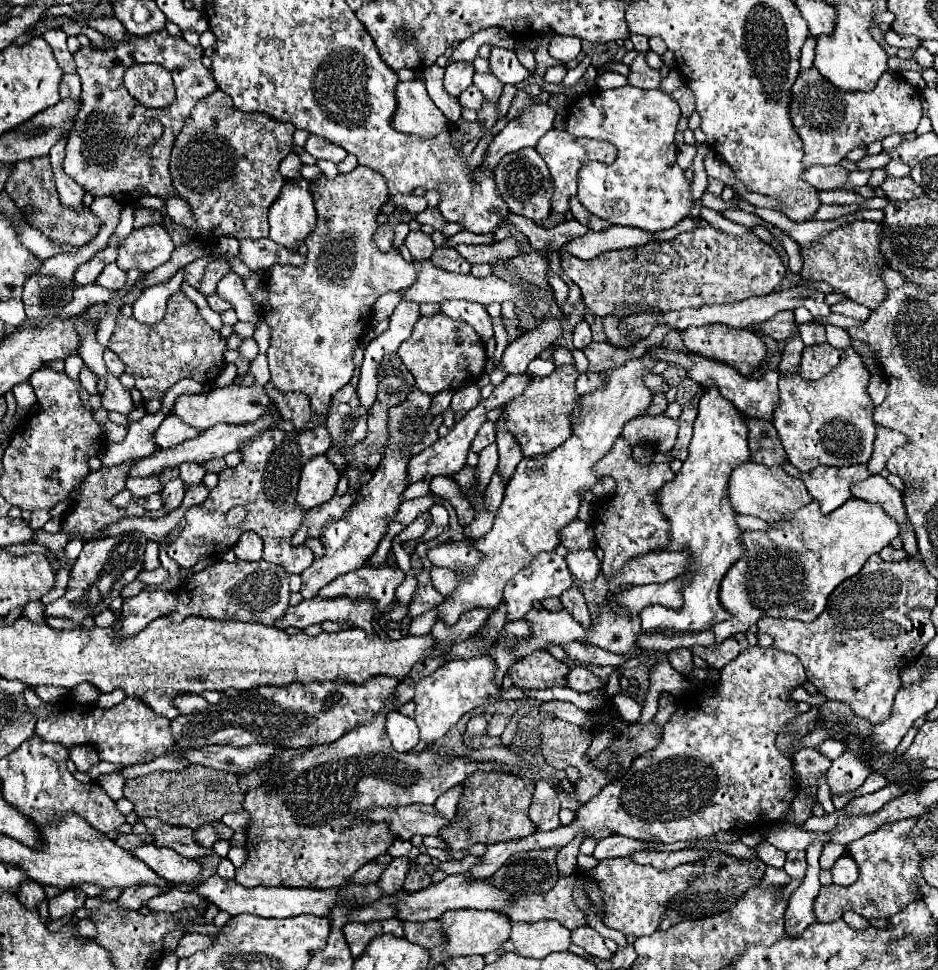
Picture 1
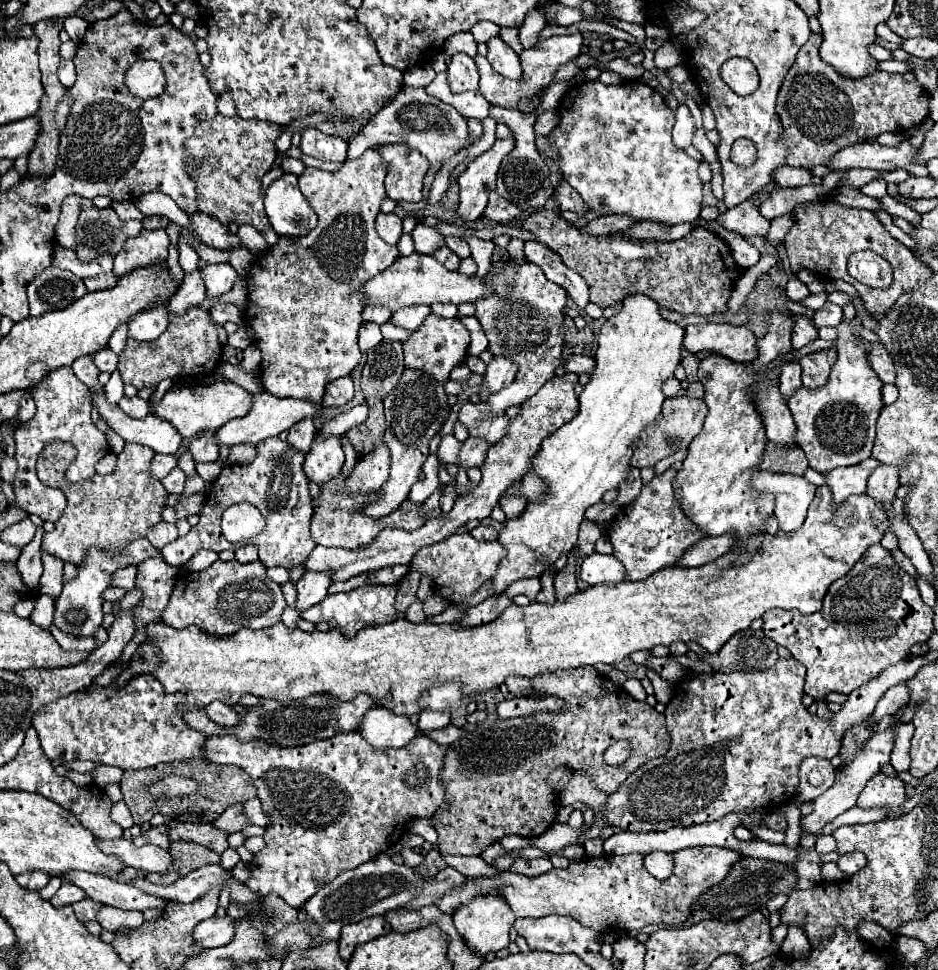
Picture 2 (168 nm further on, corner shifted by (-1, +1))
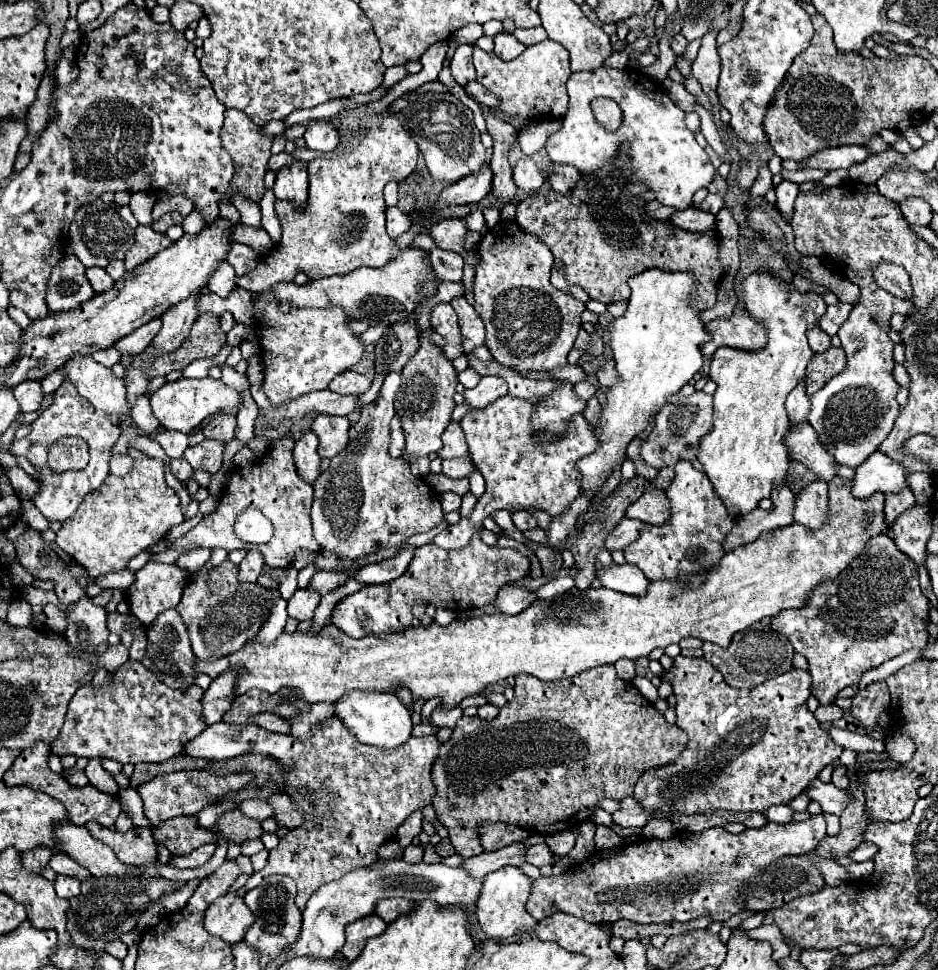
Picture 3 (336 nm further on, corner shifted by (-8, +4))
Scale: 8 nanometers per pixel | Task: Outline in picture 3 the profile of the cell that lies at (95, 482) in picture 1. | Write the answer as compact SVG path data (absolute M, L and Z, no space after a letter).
M140 455L134 459L128 475L108 475L96 491L84 497L78 511L62 523L62 529L56 533L56 543L82 565L90 577L100 577L124 569L132 557L164 539L166 531L182 521L180 499L164 481L164 461Z

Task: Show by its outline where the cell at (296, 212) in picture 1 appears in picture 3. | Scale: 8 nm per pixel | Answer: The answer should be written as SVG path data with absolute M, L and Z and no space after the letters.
M294 161L288 167L282 167L276 175L272 187L276 199L292 201L296 207L304 207L308 201L308 173L304 161Z

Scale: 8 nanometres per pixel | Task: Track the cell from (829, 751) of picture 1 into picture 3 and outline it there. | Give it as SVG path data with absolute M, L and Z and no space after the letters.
M838 765L832 773L832 783L840 789L846 789L848 787L848 767L846 765Z

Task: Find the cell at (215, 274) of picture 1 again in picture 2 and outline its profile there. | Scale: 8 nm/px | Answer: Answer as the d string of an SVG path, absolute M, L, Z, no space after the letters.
M195 270L185 274L179 290L171 296L167 304L167 312L171 314L185 314L189 308L201 304L205 300L205 284L201 282L201 272Z

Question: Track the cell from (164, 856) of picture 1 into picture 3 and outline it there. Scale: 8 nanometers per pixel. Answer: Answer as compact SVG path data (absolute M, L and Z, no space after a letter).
M90 821L90 823L86 823L86 829L96 839L100 839L108 847L112 847L112 851L116 853L116 857L122 863L136 865L136 867L148 867L148 865L156 863L156 859L158 859L158 845L154 843L148 827L134 827L122 835L118 831L98 825L96 821Z

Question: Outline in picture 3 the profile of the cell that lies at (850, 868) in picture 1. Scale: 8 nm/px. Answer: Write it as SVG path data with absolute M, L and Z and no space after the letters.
M860 843L852 853L848 853L848 857L852 859L852 861L868 861L868 859L872 859L874 857L874 853L878 851L878 847L876 845L872 845L872 843Z

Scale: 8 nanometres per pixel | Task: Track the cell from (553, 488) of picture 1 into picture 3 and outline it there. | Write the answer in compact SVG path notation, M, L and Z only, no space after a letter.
M648 269L628 279L632 289L628 311L608 325L608 345L616 361L618 383L606 391L598 423L590 425L598 439L598 449L576 463L582 473L582 491L574 503L570 503L568 511L552 517L550 527L546 529L552 549L566 539L580 535L580 515L592 507L596 493L604 487L614 469L626 461L628 443L656 421L656 413L660 413L660 409L668 405L668 399L678 393L702 367L702 353L698 345L706 343L710 335L704 331L698 311L688 305L690 289L694 285L692 279L694 277L688 273L668 273L662 269Z

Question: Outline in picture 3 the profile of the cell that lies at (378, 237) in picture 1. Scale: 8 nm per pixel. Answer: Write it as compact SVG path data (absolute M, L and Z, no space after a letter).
M388 207L386 209L386 229L388 229L388 235L392 239L406 233L410 229L410 225L412 225L410 217L400 207Z

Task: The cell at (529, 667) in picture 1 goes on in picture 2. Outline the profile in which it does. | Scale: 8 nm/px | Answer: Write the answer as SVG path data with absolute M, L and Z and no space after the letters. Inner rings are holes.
M583 666L581 670L559 670L557 674L543 674L541 678L507 678L505 684L517 698L529 694L535 694L535 698L555 696L561 698L567 708L559 712L537 712L519 718L499 718L481 740L493 742L485 750L473 742L473 735L463 738L459 744L449 746L441 770L445 802L439 806L433 822L435 830L439 832L437 848L441 854L479 856L489 844L501 840L507 834L525 838L541 836L549 826L555 824L559 810L559 794L555 794L555 790L551 790L547 784L547 776L557 768L583 772L601 792L613 794L631 772L669 750L671 738L665 728L665 716L651 708L647 702L633 700L619 684L611 684L611 680L599 674L593 666ZM617 740L627 740L631 744L631 756L619 766L609 766L603 762L603 754Z

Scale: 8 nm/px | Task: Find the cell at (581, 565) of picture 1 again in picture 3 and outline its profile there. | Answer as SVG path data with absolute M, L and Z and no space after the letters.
M612 563L608 567L600 567L596 571L596 579L602 583L602 587L608 587L612 591L620 591L626 595L642 595L648 585L646 575L636 567L632 567L630 563L624 563L624 565Z

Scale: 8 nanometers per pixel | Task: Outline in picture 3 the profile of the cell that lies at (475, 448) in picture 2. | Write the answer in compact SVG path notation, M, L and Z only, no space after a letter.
M470 455L462 457L462 459L444 459L442 461L442 473L452 479L468 477L472 471L474 471L474 463L472 463Z

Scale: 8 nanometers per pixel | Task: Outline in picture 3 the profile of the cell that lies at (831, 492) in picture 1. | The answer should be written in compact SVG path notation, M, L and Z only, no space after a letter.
M872 453L858 469L852 479L852 495L866 499L872 493L898 493L906 487L906 471L900 463L892 461L884 453Z

